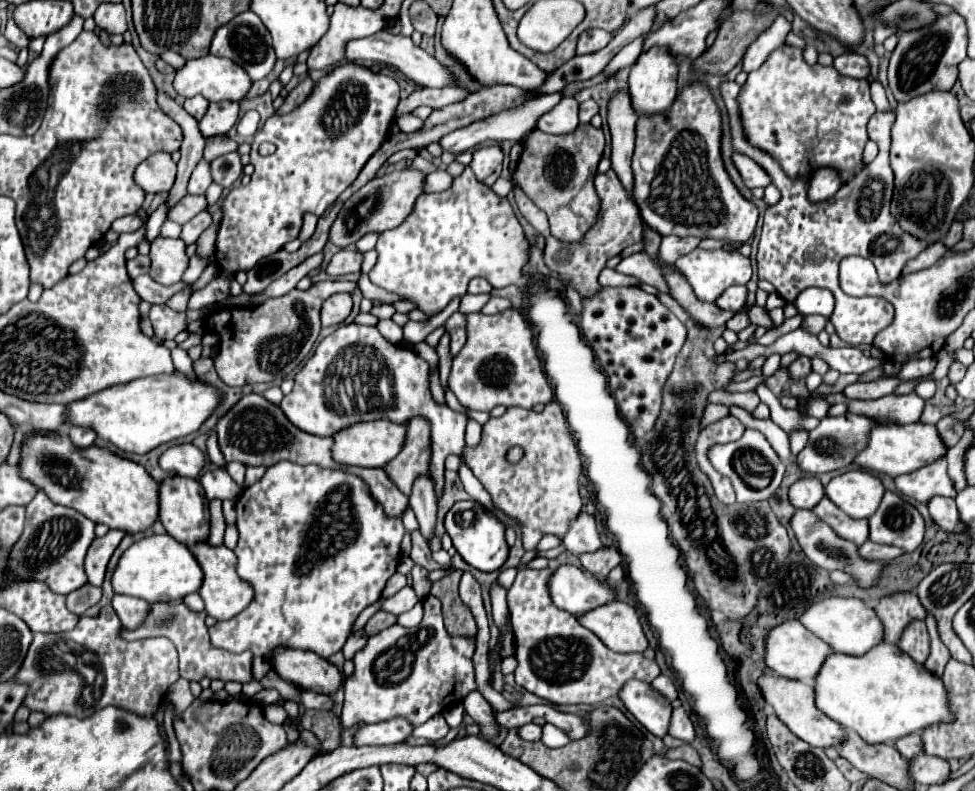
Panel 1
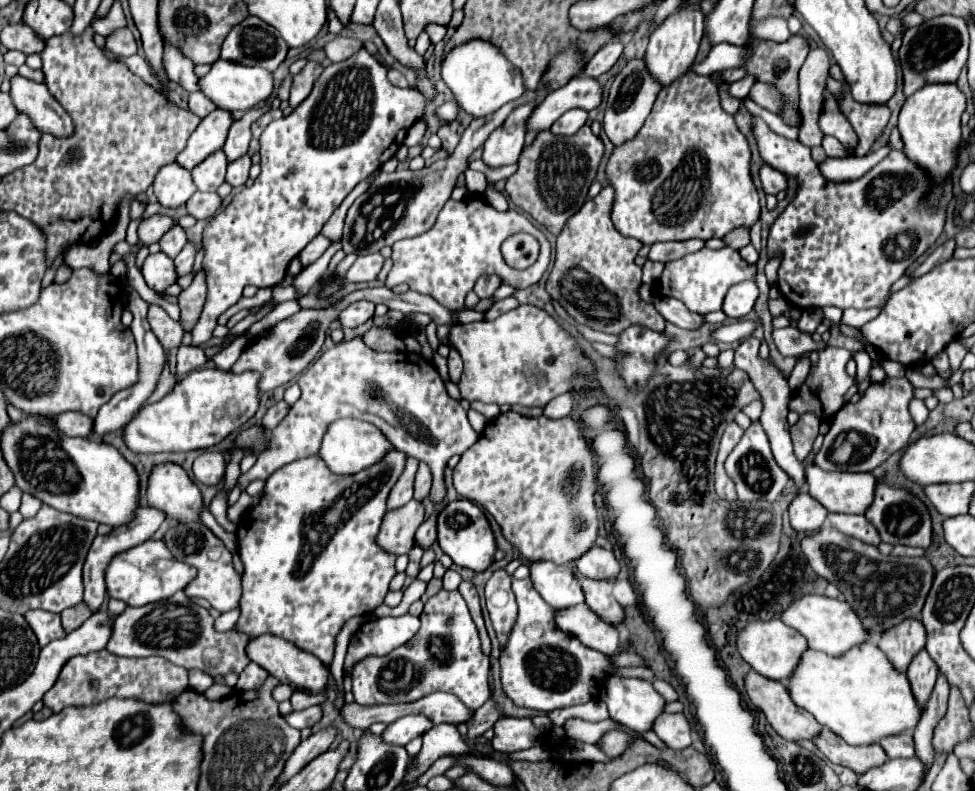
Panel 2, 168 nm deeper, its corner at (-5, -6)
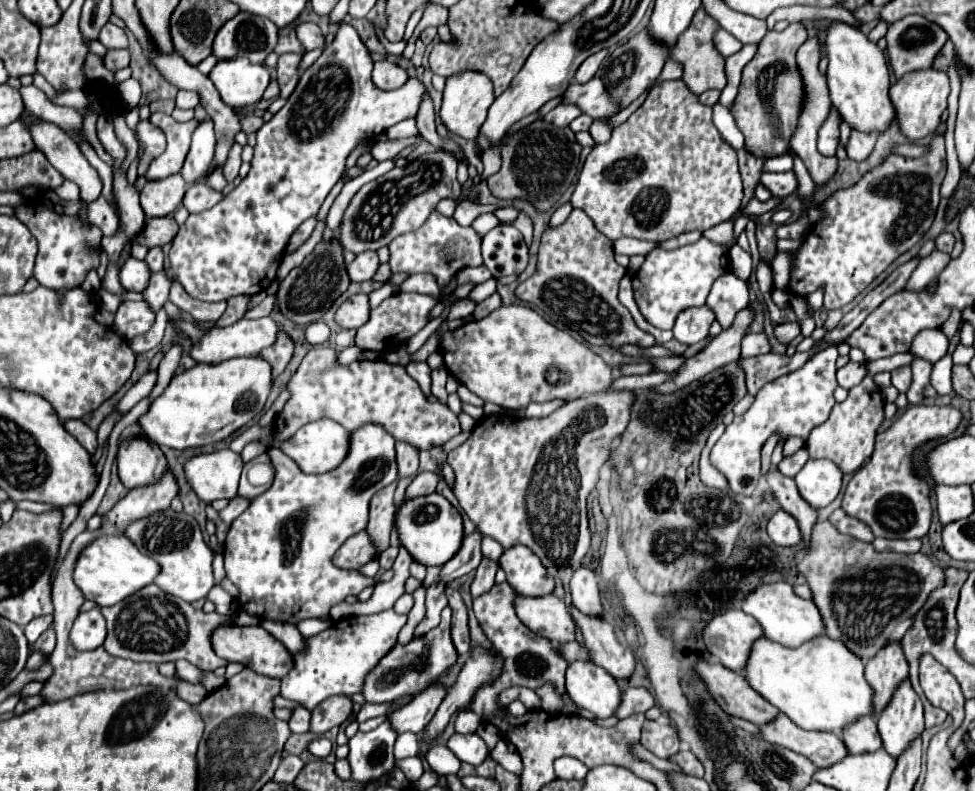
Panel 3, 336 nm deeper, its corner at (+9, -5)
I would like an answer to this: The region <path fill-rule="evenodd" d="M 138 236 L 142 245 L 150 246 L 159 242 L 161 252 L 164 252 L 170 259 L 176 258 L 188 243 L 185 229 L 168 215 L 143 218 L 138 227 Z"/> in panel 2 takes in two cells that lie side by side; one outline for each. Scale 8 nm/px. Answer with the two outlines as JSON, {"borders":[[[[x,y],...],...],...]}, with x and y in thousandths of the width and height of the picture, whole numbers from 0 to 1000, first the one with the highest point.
{"borders":[[[[157,272],[153,276],[147,276],[142,287],[142,298],[146,310],[154,311],[165,303],[168,295],[172,295],[182,279],[172,272]]],[[[181,282],[176,290],[173,290],[172,295],[168,295],[168,298],[165,298],[163,305],[164,314],[166,314],[165,319],[168,319],[174,327],[181,326],[186,315],[193,307],[191,301],[190,290]]]]}

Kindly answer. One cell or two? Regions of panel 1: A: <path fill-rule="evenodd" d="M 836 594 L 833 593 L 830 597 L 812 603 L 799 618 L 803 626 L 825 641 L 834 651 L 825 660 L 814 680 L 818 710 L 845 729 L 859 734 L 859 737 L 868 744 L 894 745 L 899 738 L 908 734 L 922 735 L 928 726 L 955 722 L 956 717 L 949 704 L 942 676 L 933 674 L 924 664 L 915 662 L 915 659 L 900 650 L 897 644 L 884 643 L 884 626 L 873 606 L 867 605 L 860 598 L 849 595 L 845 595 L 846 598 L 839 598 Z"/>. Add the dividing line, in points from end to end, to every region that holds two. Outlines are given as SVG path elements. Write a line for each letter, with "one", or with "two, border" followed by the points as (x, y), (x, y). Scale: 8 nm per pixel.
A: two, border (884, 643), (879, 643), (859, 655), (841, 652), (834, 653)

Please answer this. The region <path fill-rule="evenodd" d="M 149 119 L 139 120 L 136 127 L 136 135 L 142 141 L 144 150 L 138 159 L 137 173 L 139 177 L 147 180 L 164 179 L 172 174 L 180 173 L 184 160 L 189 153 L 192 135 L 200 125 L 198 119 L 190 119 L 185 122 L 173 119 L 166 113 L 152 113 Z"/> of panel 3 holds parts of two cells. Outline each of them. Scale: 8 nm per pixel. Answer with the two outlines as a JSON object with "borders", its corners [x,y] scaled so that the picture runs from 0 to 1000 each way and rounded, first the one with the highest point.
{"borders":[[[[164,142],[155,145],[155,154],[157,158],[166,162],[171,177],[170,190],[156,202],[149,221],[151,228],[162,228],[185,219],[189,202],[194,193],[197,171],[206,153],[198,149],[186,154],[177,150],[175,145]]],[[[154,149],[150,150],[150,153],[143,152],[141,158],[139,171],[148,183],[148,190],[142,201],[141,219],[143,224],[148,224],[156,202],[163,198],[170,190],[171,177],[166,162],[157,158]]]]}

